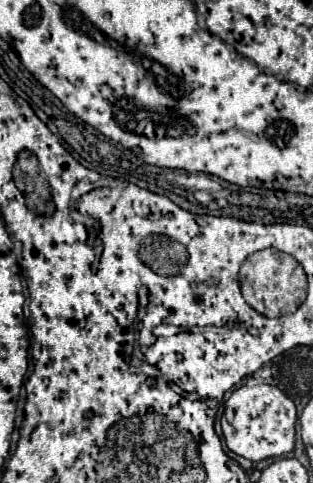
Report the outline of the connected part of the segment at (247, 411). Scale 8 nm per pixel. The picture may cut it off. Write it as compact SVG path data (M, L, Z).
M269 384L241 386L225 402L223 412L225 444L231 452L251 462L259 462L265 458L279 458L291 452L295 446L295 422L297 422L295 404L279 388Z

